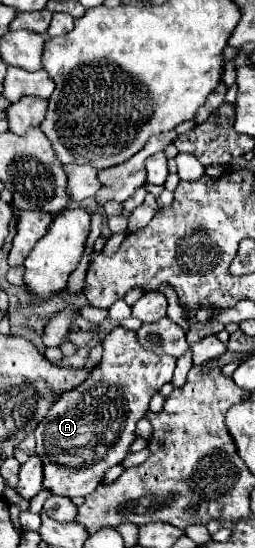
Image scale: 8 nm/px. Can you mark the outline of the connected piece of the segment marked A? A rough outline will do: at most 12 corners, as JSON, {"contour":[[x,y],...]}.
{"contour":[[124,327],[40,421],[44,487],[86,497],[124,461],[176,361]]}

